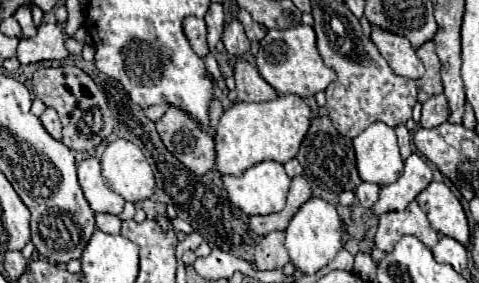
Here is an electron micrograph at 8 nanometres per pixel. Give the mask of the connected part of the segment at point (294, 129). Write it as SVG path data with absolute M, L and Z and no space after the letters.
M278 96L270 102L234 102L230 110L226 110L216 128L216 166L220 174L242 176L250 166L274 160L286 164L298 154L298 148L310 128L312 112L308 104L296 96Z

